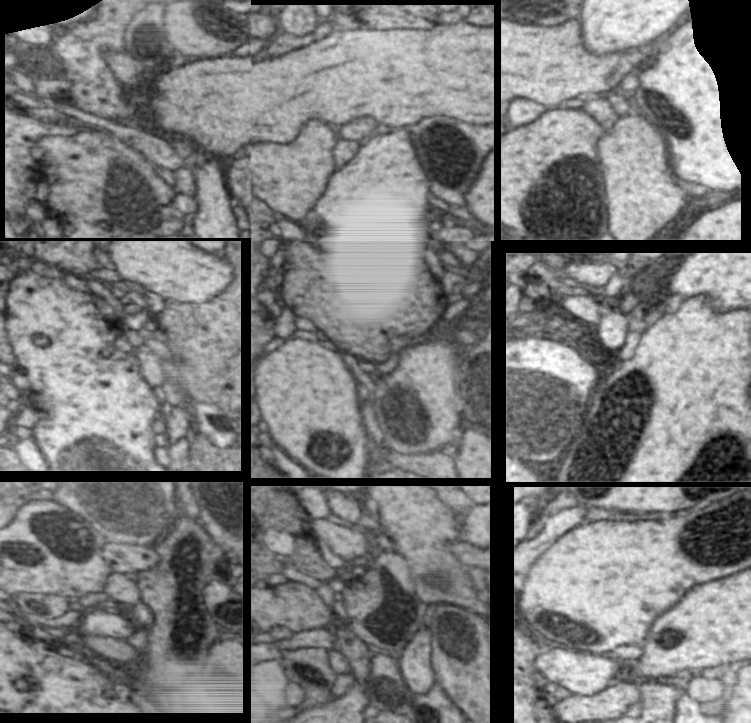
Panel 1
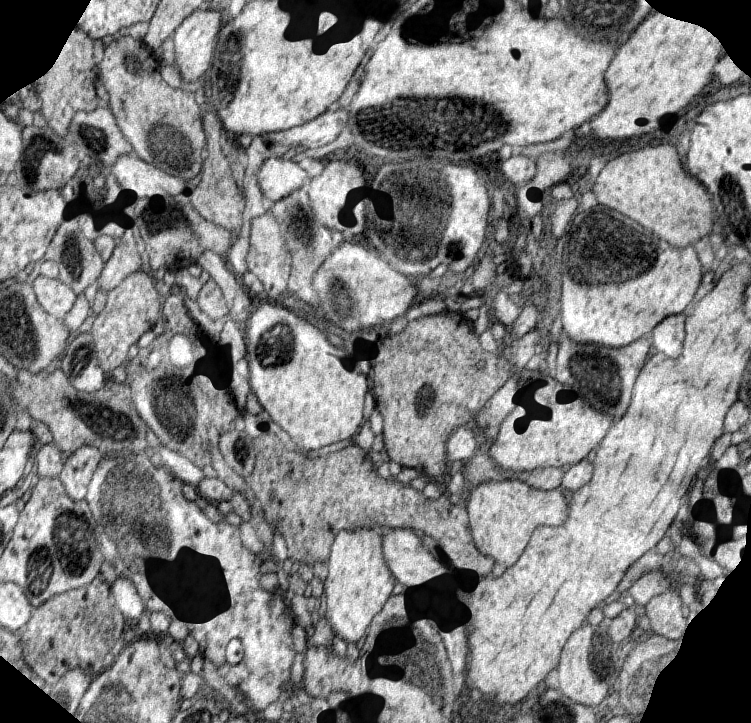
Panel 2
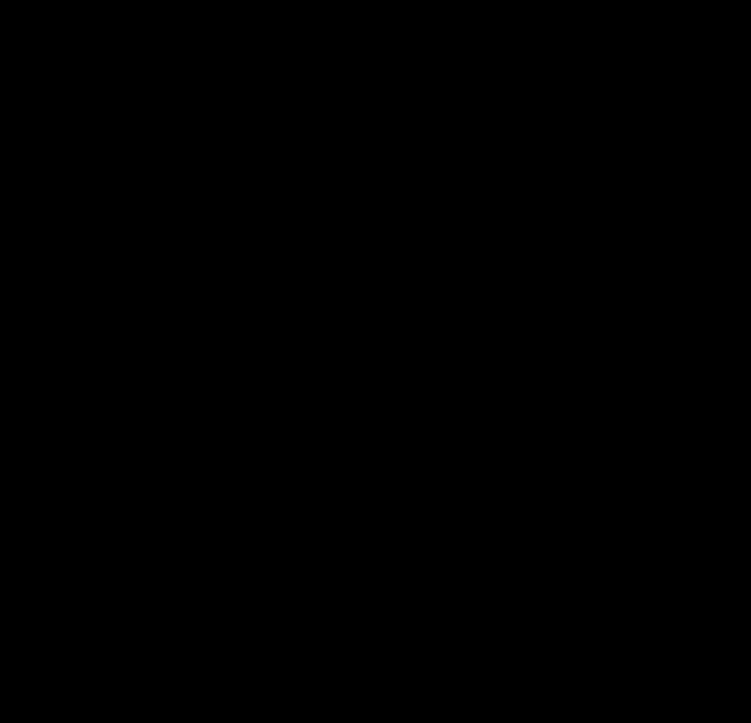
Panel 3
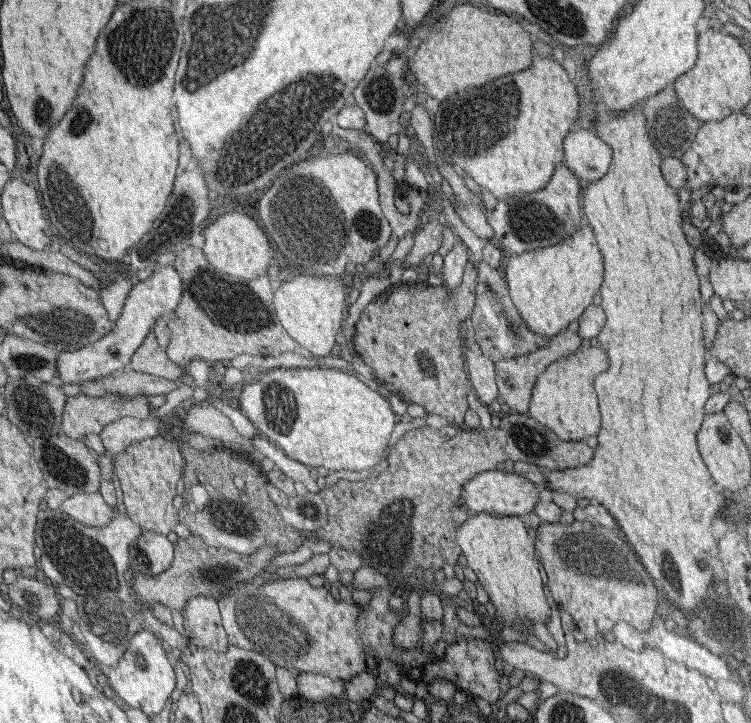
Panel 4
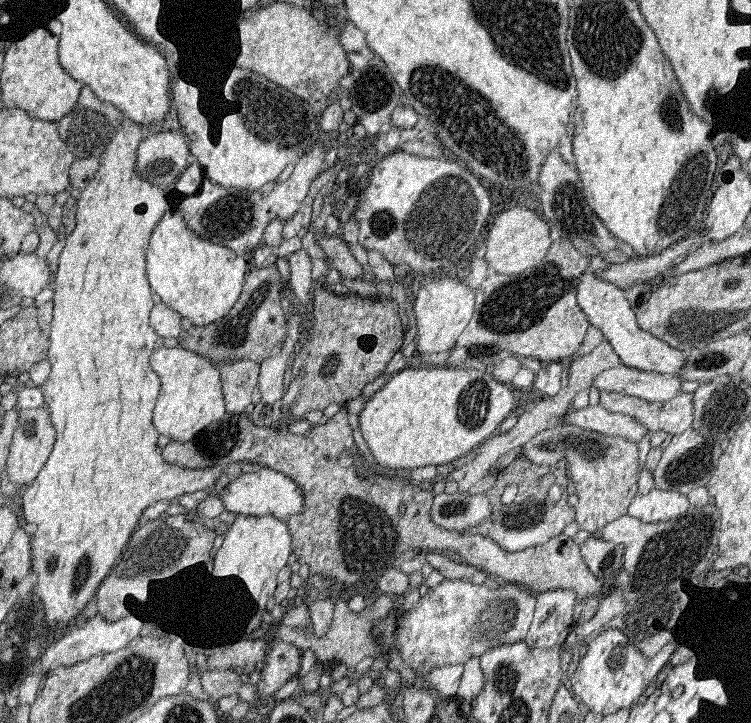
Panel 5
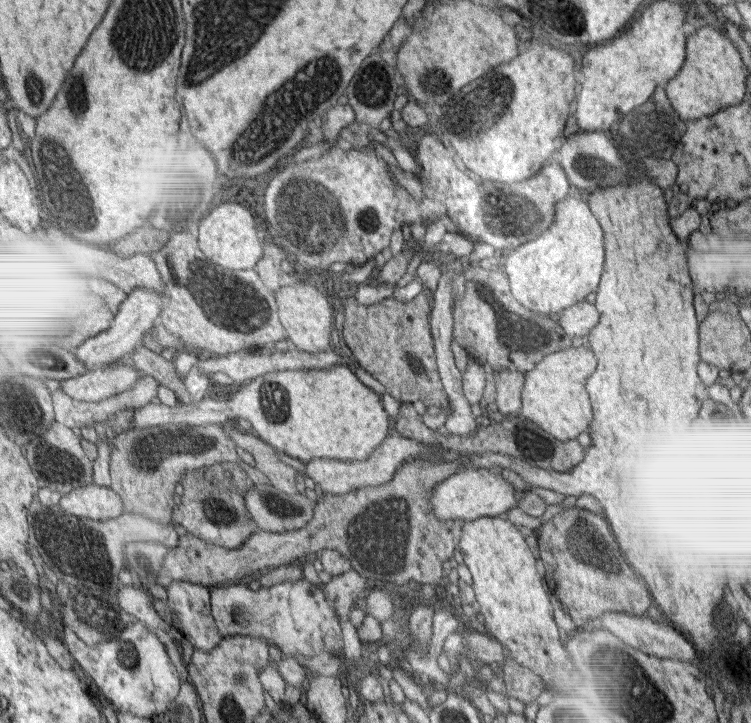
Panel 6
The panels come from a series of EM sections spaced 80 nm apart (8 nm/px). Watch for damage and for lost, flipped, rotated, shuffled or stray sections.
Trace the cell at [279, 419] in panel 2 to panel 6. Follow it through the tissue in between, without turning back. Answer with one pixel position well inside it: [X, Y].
[328, 414]

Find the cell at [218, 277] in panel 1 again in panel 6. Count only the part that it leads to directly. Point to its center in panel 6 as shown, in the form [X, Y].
[510, 592]

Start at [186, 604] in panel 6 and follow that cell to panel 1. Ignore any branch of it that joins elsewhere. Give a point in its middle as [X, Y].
[125, 558]

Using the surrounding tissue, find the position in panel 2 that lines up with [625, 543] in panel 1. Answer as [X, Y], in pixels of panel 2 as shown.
[328, 68]

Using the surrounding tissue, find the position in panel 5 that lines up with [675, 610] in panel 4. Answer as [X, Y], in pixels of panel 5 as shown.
[75, 610]

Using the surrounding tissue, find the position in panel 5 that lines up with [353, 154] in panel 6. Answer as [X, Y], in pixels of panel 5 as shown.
[397, 154]

